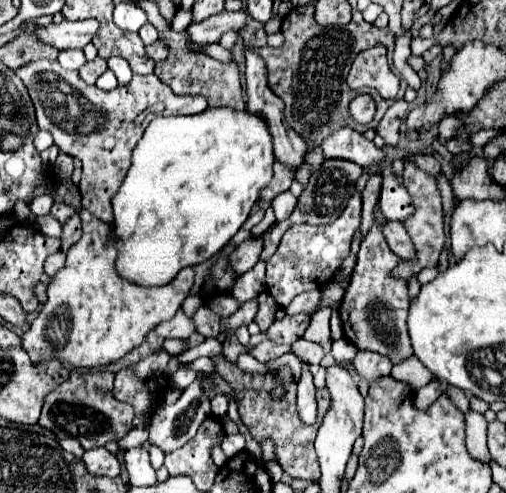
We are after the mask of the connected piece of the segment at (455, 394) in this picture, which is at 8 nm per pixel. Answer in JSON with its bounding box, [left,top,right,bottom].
[444,385,470,413]

